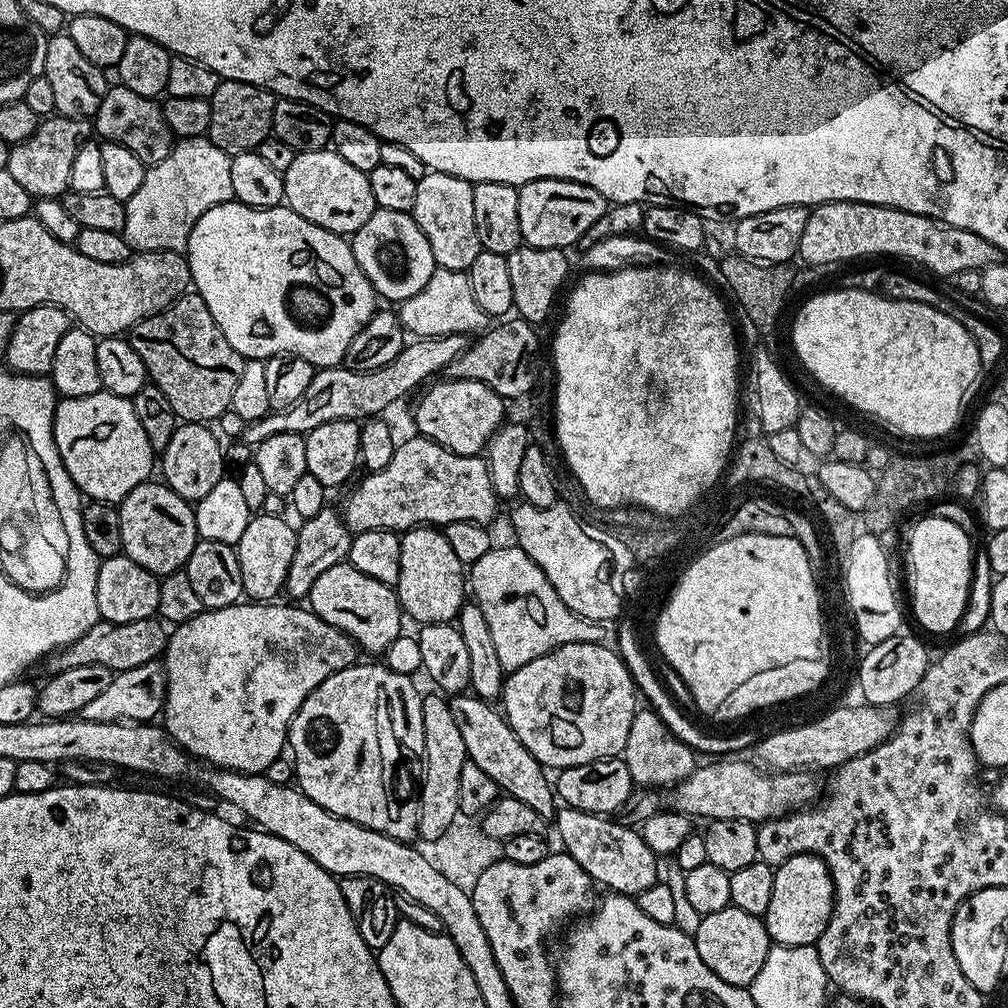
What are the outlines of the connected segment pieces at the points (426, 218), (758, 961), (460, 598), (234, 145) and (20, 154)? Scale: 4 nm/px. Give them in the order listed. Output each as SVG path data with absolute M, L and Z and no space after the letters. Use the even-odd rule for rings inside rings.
M429 170L422 179L416 181L416 185L418 194L410 214L422 234L426 234L426 242L430 242L437 268L467 273L474 258L478 258L482 251L478 230L474 226L473 181Z
M731 906L709 916L701 916L694 939L698 954L702 954L702 962L706 962L708 969L718 974L722 982L739 988L748 988L754 978L758 978L758 970L762 970L762 962L766 962L770 947L768 927L763 919Z
M436 526L409 528L400 536L402 570L394 586L401 609L425 624L446 624L455 621L466 602L466 565L458 562L450 542ZM465 592L465 596L464 596Z
M221 79L218 90L214 90L210 100L208 139L231 157L243 152L255 152L256 147L267 136L272 135L274 106L277 99L267 88L259 88L250 82Z
M50 115L41 119L30 138L9 147L7 170L33 198L63 197L70 189L70 169L74 163L74 154L78 154L80 147L93 139L93 136L94 124L91 119Z

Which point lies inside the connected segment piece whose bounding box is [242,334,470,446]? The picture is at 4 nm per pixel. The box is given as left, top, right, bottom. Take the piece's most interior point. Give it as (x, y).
(341, 393)

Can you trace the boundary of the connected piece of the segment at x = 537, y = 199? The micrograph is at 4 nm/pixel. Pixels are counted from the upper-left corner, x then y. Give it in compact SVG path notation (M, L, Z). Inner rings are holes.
M531 180L518 188L518 226L521 241L530 248L563 248L571 249L579 245L582 234L602 218L602 214L610 207L609 201L604 199L598 190L573 180Z

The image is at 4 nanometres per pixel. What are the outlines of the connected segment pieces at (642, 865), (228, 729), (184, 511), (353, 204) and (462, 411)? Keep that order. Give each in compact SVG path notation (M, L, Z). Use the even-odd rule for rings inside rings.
M560 806L556 809L554 825L560 835L563 851L568 853L582 870L597 885L605 884L612 892L623 892L625 896L635 897L651 884L657 883L656 863L658 857L650 850L641 833L627 823L615 824L615 819L598 816L595 812L583 812L577 808Z
M237 602L225 608L210 608L200 611L197 616L190 618L184 624L177 624L171 629L166 640L166 647L162 653L164 677L168 680L168 689L164 694L164 711L162 724L169 736L183 748L189 756L205 765L214 768L225 768L231 772L247 772L249 774L262 774L270 762L274 762L285 751L288 743L288 727L296 712L302 706L302 702L314 691L326 678L330 678L343 668L350 668L357 663L358 646L342 630L330 626L322 618L318 618L315 612L304 606L293 606L291 603L281 602Z
M145 482L130 490L118 507L122 518L122 552L138 566L163 578L185 567L197 542L196 514L193 505L164 482Z
M297 152L294 162L290 162L290 170L283 174L287 207L326 230L351 234L366 226L366 218L376 212L368 174L350 166L337 152Z
M444 378L436 383L428 386L433 386L433 388L425 387L423 389L423 392L425 391L424 397L416 404L415 431L428 440L438 442L443 448L450 450L454 454L462 454L463 456L481 455L487 449L492 436L505 423L504 407L506 407L506 401L504 397L494 390L490 390L490 386L473 380L449 380Z

